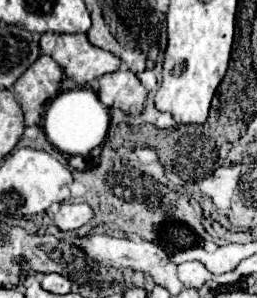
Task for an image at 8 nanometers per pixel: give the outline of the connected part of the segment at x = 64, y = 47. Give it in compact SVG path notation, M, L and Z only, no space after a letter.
M42 34L40 50L52 56L62 66L64 74L80 86L108 72L116 72L122 64L112 52L92 46L86 34Z

